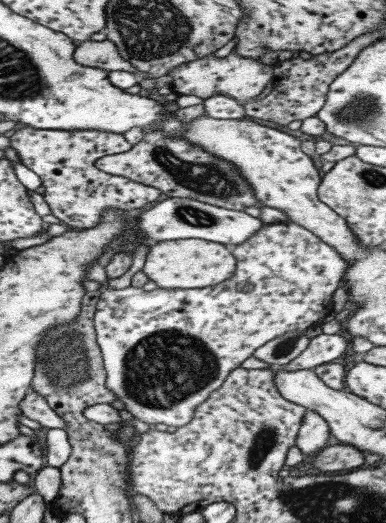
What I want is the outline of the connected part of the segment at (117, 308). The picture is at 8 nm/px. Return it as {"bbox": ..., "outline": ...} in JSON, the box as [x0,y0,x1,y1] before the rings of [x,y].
{"bbox":[86,222,348,429],"outline":[[[277,222],[264,224],[260,227],[248,241],[238,246],[232,246],[231,251],[236,257],[237,264],[235,273],[228,280],[216,284],[216,286],[197,288],[197,289],[165,289],[158,287],[157,289],[146,291],[140,287],[124,287],[124,289],[110,289],[109,278],[106,276],[105,268],[98,263],[90,265],[86,269],[86,278],[88,280],[96,280],[102,284],[97,292],[100,292],[100,299],[96,305],[96,313],[94,313],[94,324],[96,340],[101,348],[103,363],[107,373],[106,388],[112,390],[116,394],[118,400],[124,402],[126,410],[131,412],[134,417],[142,422],[146,422],[150,426],[162,427],[174,426],[179,429],[180,426],[188,425],[188,422],[194,418],[194,410],[208,398],[208,395],[214,390],[218,390],[226,378],[232,373],[232,370],[240,367],[240,364],[247,358],[250,358],[257,348],[266,344],[266,342],[290,331],[301,330],[306,331],[307,328],[320,324],[322,316],[326,316],[332,312],[333,294],[338,290],[342,275],[348,267],[348,262],[342,258],[342,254],[338,254],[328,244],[325,244],[309,232],[294,224],[294,222]]]}

